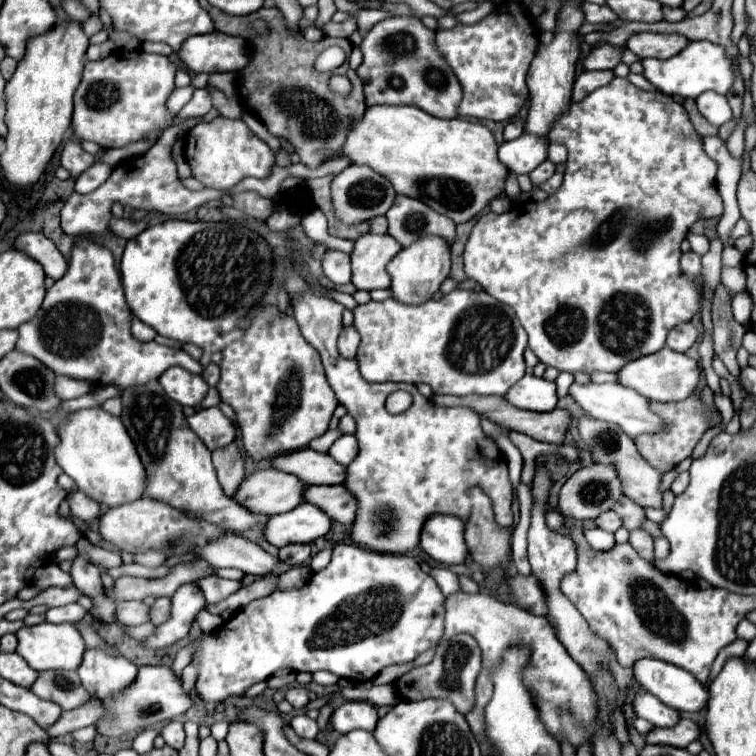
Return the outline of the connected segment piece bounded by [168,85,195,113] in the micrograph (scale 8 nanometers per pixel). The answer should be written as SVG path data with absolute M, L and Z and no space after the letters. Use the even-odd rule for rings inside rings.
M192 85L182 87L182 89L174 89L174 93L172 93L170 99L168 99L168 109L170 109L172 113L178 113L178 111L190 101L190 97L192 97L194 90Z

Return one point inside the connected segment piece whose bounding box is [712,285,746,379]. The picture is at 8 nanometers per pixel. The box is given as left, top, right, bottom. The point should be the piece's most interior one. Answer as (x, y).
(728, 334)

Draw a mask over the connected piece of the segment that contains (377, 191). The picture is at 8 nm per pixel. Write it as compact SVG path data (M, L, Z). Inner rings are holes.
M350 165L332 181L332 199L334 199L336 215L340 221L348 225L368 221L376 215L384 215L392 207L394 197L396 197L396 191L390 185L390 181L386 181L386 177L382 177L380 173L374 173L374 169L366 165Z

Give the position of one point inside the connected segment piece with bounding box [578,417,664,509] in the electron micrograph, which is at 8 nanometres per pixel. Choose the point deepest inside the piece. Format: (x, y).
(642, 483)

